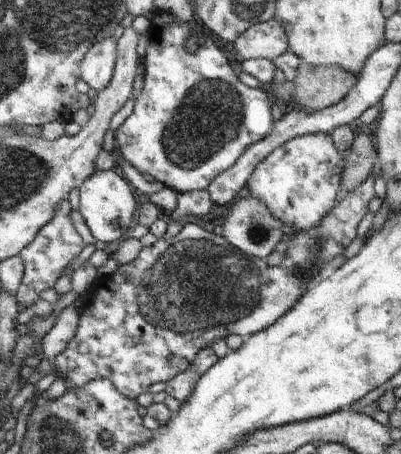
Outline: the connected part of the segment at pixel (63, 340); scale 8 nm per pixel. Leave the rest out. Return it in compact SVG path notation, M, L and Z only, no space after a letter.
M70 305L62 310L57 321L51 329L44 333L42 340L45 359L52 360L68 346L68 342L76 336L79 314Z

